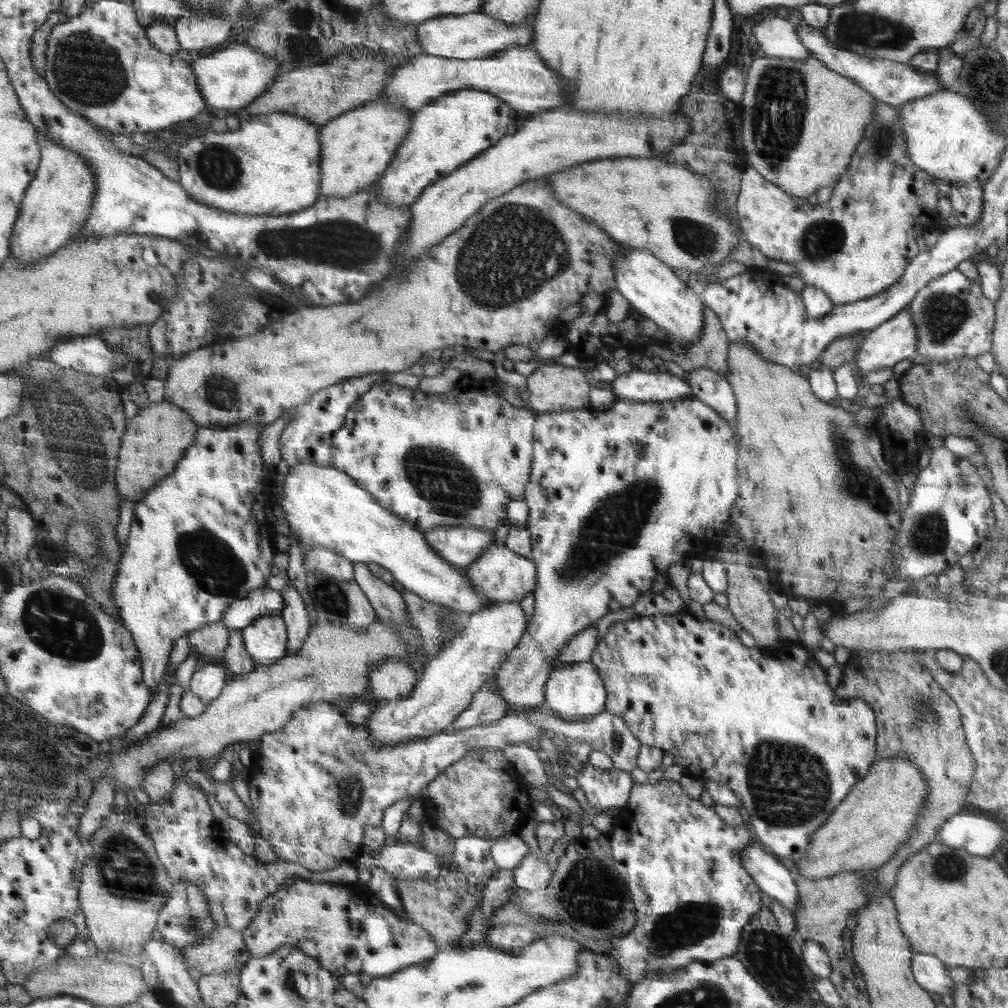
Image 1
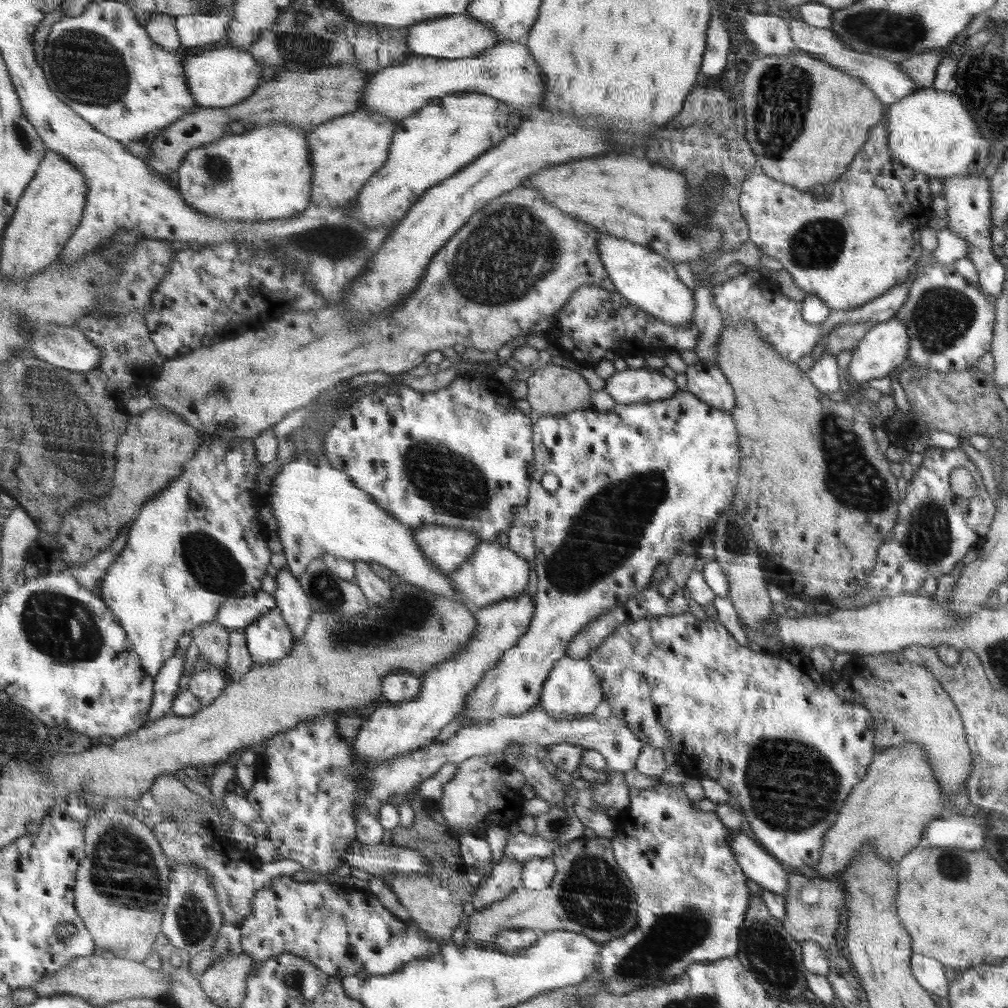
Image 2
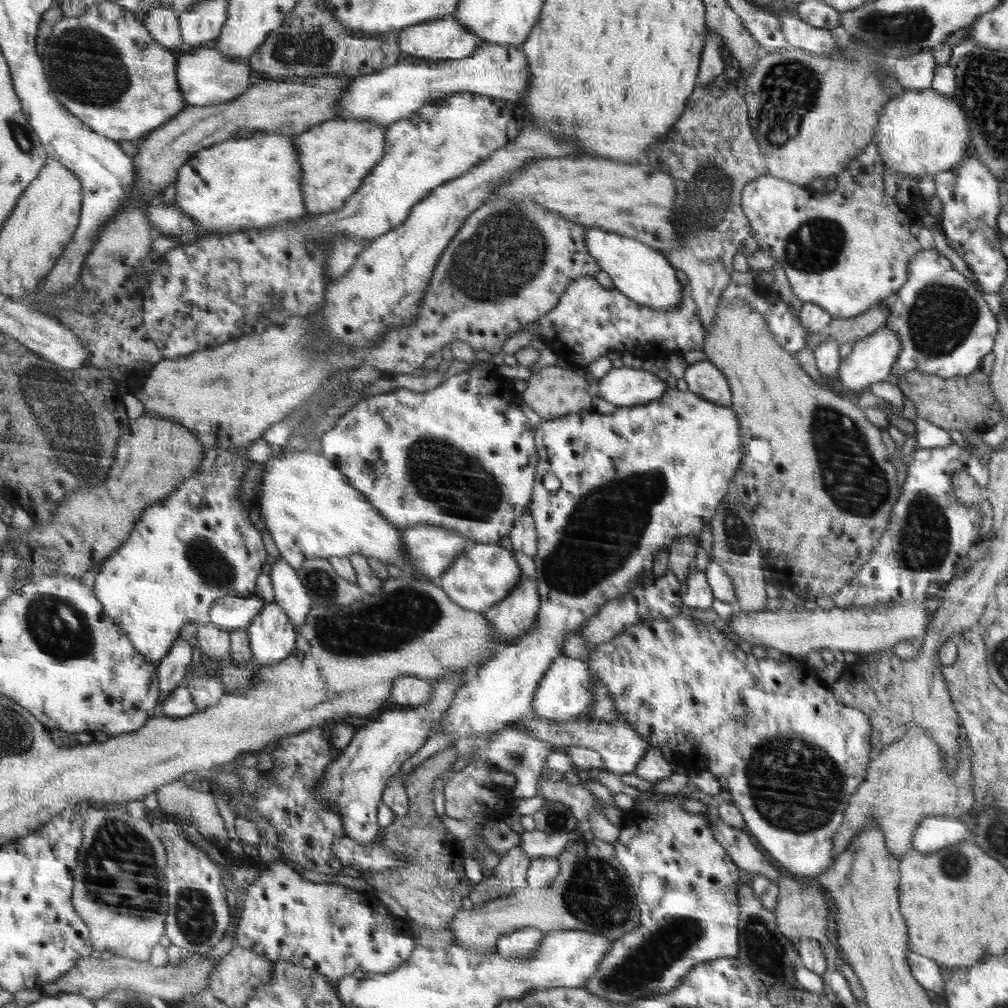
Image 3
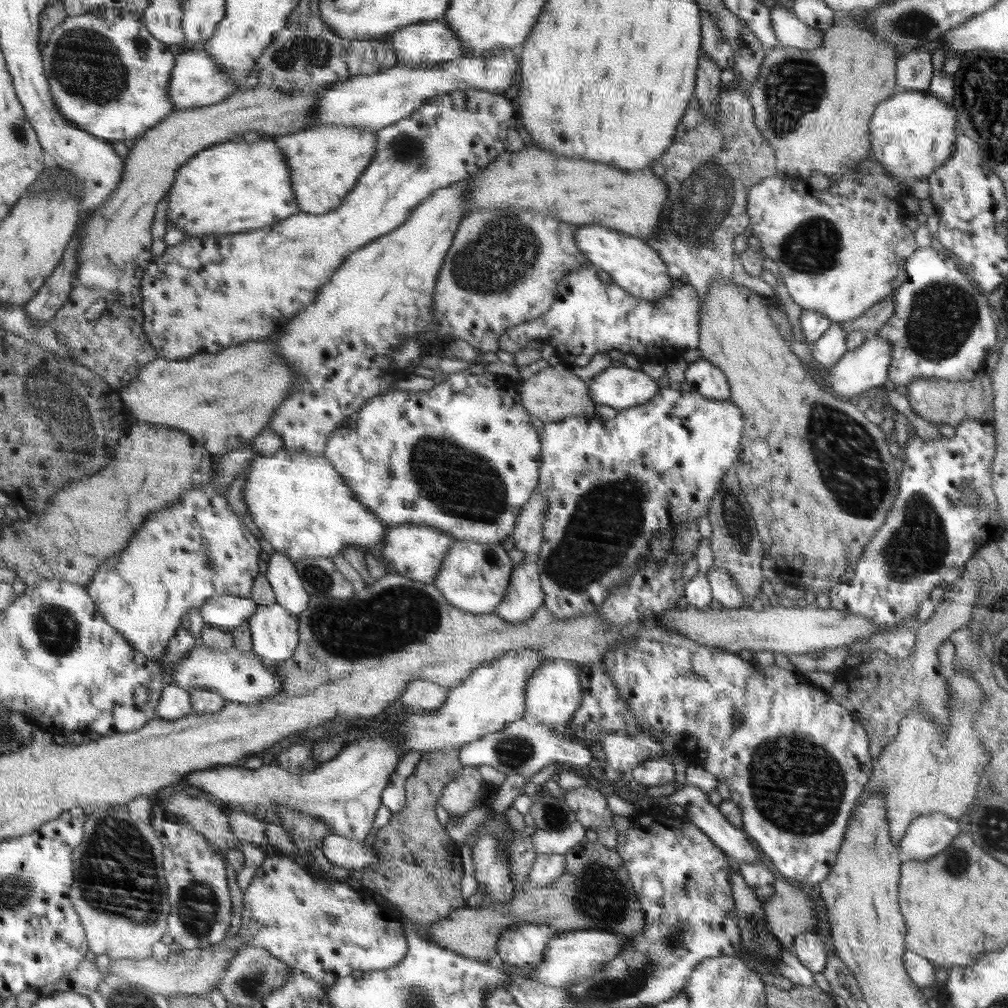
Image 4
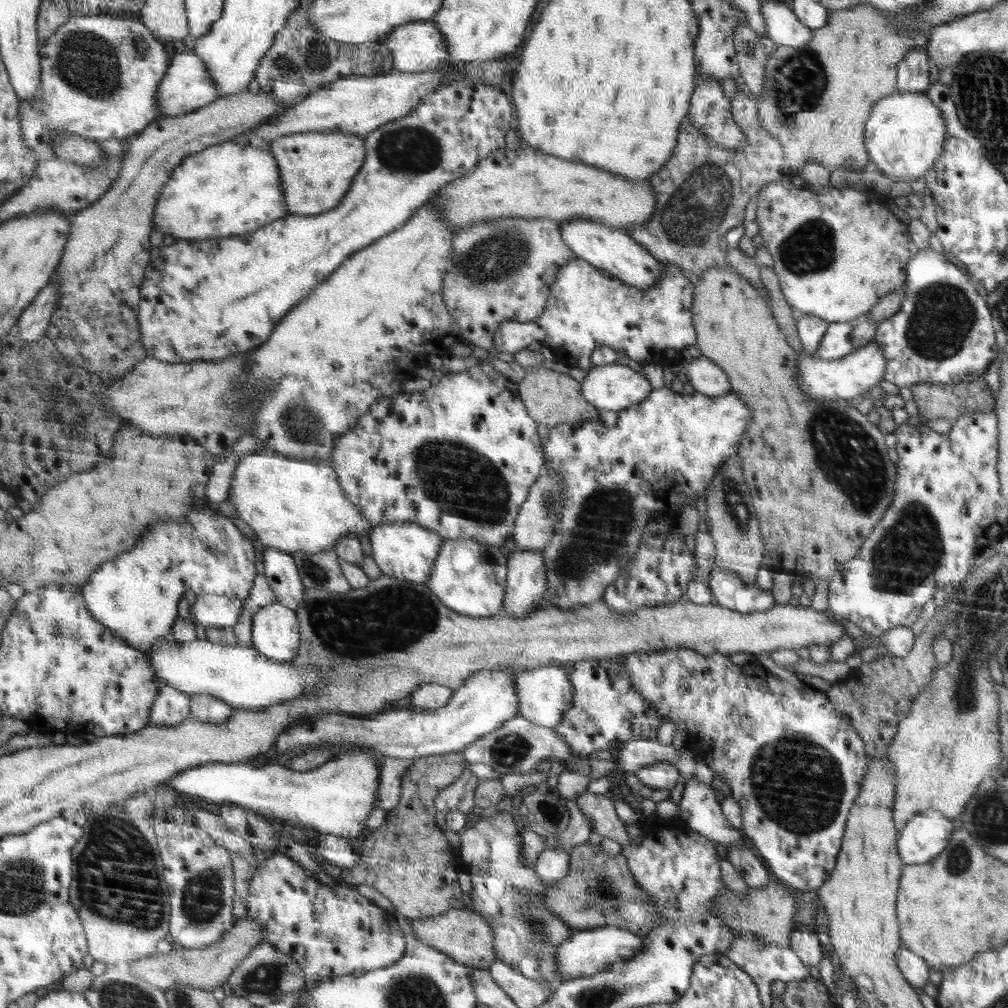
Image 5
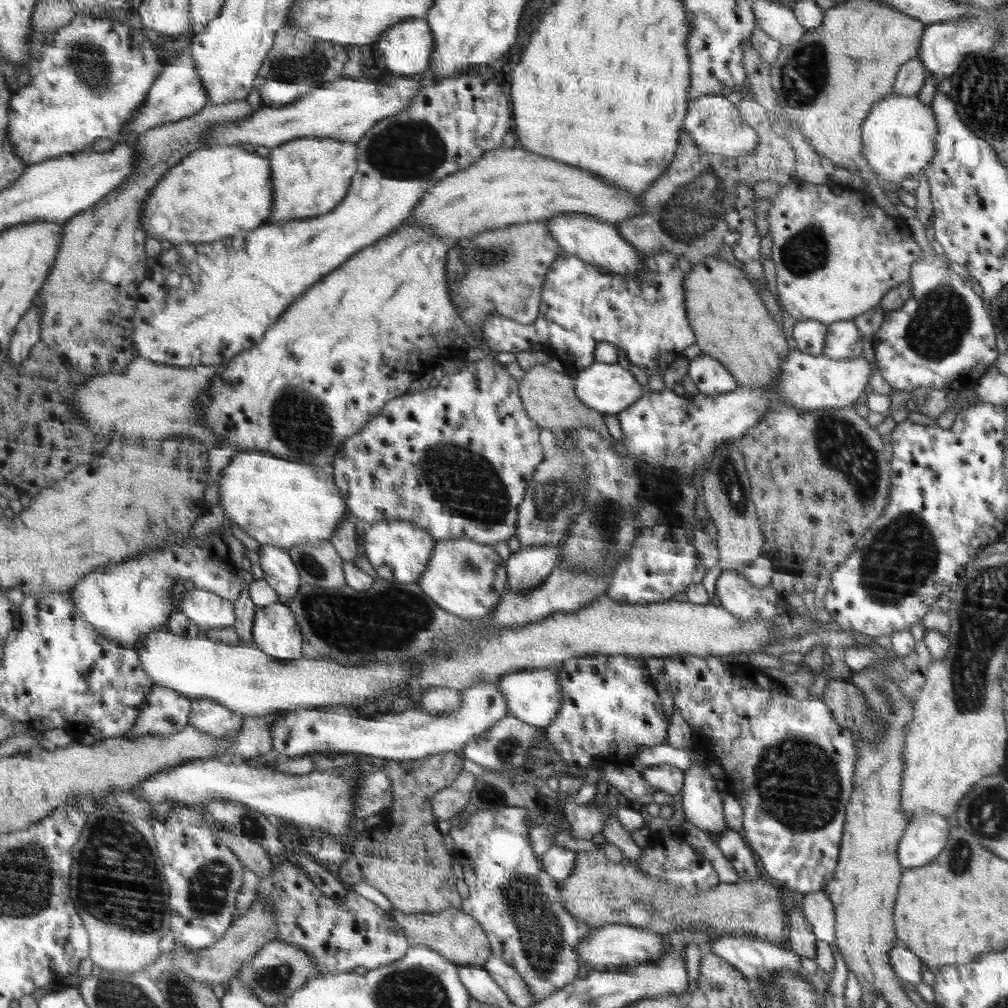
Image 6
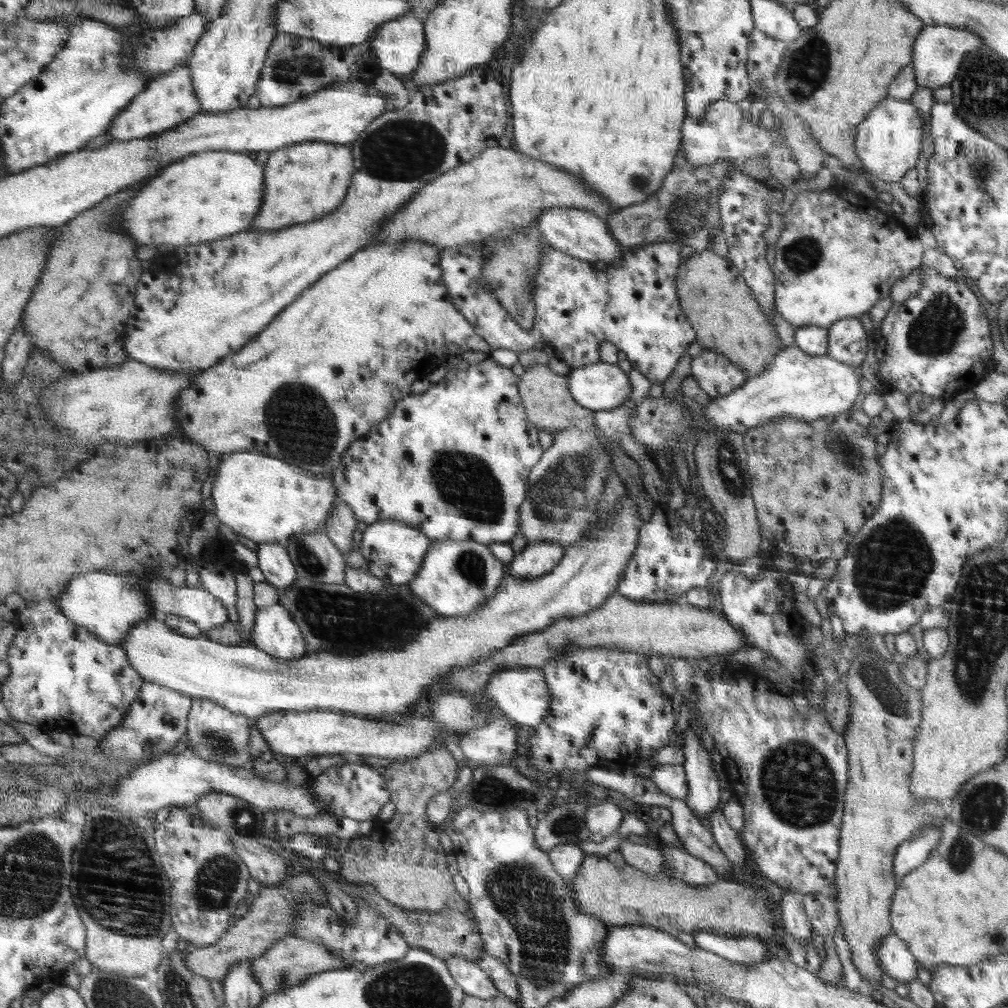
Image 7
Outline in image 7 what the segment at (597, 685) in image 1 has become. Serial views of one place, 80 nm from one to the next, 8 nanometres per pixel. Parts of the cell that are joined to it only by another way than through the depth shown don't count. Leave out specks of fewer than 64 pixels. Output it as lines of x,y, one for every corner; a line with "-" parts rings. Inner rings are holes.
528,667
500,669
493,674
484,689
507,718
511,718
527,728
540,725
544,715
548,712
550,691
541,669

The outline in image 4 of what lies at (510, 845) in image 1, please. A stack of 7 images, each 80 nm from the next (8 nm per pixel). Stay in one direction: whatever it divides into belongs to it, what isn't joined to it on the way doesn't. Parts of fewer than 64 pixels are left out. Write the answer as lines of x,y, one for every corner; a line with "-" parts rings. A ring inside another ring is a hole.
577,820
559,832
538,829
530,838
537,854
563,855
586,839
586,831

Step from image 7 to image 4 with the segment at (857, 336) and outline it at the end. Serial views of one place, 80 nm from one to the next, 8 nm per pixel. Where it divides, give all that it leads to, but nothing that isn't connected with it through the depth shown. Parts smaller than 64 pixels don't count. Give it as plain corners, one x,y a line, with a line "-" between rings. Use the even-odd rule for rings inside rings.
832,322
830,328
812,343
815,362
824,367
831,367
847,351
847,332
842,325

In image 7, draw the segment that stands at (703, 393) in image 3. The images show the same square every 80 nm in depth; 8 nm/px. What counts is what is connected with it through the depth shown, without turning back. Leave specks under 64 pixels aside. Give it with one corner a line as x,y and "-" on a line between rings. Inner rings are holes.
704,349
691,362
691,378
710,399
727,396
748,379
744,371
722,353

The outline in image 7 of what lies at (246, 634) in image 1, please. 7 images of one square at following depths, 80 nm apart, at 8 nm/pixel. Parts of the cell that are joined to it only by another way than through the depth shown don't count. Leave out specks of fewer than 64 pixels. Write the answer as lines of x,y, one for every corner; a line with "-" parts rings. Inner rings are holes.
280,603
257,609
252,632
252,644
275,658
294,660
308,654
301,627

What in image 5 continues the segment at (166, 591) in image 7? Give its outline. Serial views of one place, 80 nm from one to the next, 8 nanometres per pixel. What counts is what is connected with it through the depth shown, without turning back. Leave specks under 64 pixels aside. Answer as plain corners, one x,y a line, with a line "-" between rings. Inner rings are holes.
205,594
196,596
191,607
200,630
208,627
233,627
244,612
244,601
224,595

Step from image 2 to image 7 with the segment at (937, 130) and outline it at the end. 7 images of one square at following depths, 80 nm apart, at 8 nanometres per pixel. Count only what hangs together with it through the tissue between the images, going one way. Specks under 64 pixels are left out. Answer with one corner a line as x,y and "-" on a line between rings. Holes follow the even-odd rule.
887,96
876,104
876,108
858,126
857,157
864,163
863,168
866,172
882,181
900,183
902,176
916,166
920,146
922,146
922,120
911,99

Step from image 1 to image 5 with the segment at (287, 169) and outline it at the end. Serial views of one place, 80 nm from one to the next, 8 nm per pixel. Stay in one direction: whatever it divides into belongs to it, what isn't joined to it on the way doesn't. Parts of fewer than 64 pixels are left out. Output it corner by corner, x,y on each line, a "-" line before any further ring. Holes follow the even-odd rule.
226,141
219,145
209,146
208,149
201,150
200,153
193,154
186,160
182,161
176,169
173,170
173,176
169,183
164,186
162,194
158,200
154,214
154,228
160,230
165,236
172,235
174,240
195,240
201,241
206,238
226,238
235,234
252,233
261,229
264,225
268,225
274,221
280,220
288,214
288,203
286,203
283,187
283,176
281,174
280,165
277,162
272,150
264,150
252,147
251,145
238,145
234,142

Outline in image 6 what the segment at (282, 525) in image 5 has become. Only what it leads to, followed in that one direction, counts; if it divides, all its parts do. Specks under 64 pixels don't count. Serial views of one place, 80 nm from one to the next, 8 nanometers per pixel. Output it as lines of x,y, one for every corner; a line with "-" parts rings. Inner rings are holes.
242,451
223,468
219,480
219,503
226,522
230,519
261,545
272,545
286,550
306,543
315,545
328,541
334,530
340,528
342,520
350,518
345,499
333,481
331,467
323,471
310,464
259,451

